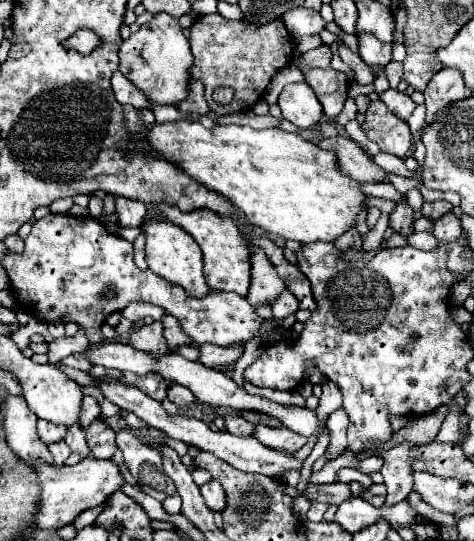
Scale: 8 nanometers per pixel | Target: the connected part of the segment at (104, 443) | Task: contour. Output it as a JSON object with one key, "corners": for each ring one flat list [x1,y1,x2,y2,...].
{"corners":[[105,424,105,436,87,436,87,442,91,448,99,448,93,450,93,458,111,458,117,450,117,442,115,442,115,432,111,430,109,424]]}

